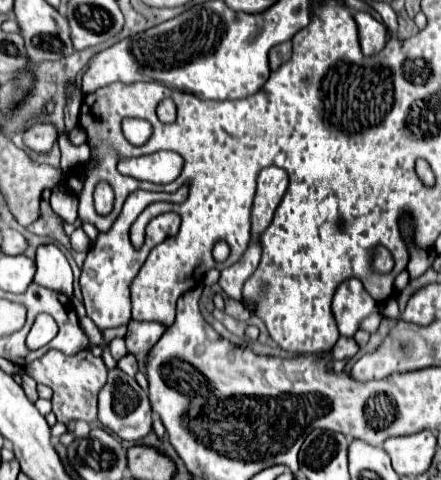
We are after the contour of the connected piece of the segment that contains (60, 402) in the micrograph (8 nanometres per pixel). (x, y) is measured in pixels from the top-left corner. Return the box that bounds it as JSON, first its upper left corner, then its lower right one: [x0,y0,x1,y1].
[25,349,107,425]

